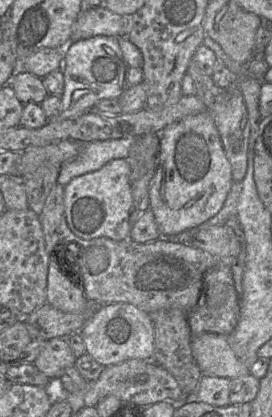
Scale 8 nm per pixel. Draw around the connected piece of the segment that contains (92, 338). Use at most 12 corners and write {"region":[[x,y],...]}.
{"region":[[130,303],[98,307],[79,331],[103,367],[153,361],[151,315]]}

